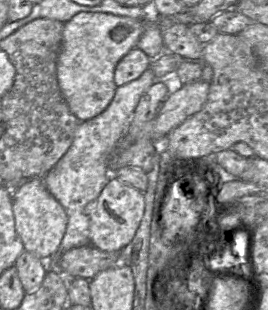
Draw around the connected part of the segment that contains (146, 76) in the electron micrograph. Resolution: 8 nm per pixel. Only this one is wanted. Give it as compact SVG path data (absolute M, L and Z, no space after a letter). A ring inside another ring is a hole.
M149 67L136 80L117 87L111 103L101 114L90 120L80 122L68 151L43 177L47 190L63 206L68 217L67 228L55 258L69 249L90 245L90 217L95 209L99 195L111 178L111 173L109 172L108 167L110 155L114 151L117 143L128 133L135 109L141 96L157 81L157 77L155 76L153 70Z

